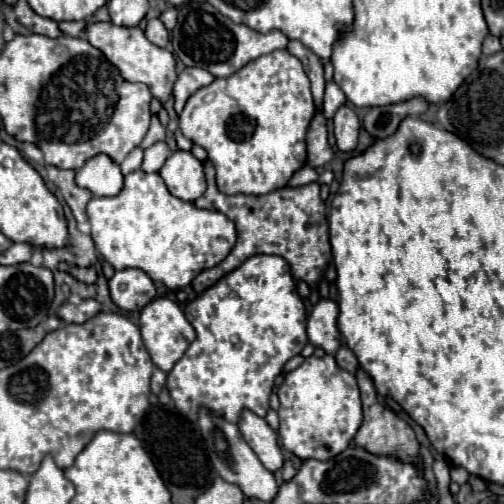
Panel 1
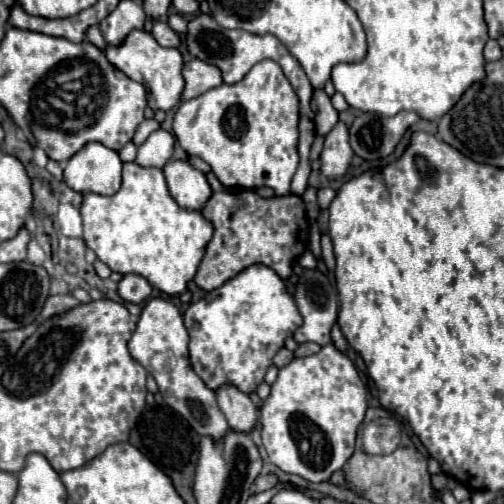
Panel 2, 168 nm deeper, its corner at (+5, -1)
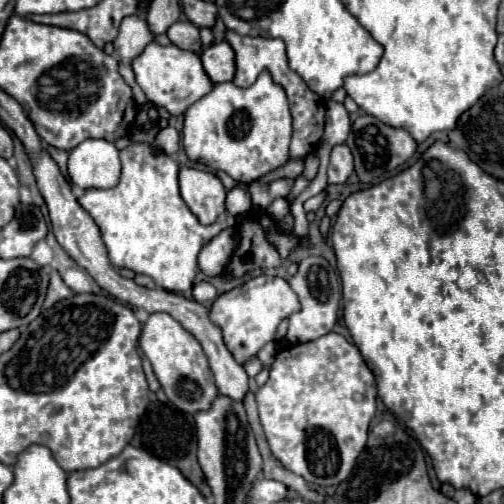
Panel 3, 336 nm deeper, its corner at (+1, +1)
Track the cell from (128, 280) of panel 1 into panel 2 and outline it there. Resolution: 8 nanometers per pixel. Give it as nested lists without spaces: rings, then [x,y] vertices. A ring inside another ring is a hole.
[[[125,274],[117,286],[117,292],[123,300],[133,302],[133,304],[141,304],[145,298],[149,298],[151,284],[139,274]]]

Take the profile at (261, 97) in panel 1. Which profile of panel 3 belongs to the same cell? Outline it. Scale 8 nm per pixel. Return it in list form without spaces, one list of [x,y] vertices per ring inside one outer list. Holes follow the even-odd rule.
[[[263,70],[257,82],[251,84],[249,88],[239,88],[233,82],[215,84],[209,94],[191,104],[183,120],[183,148],[189,160],[205,164],[209,170],[223,170],[233,180],[249,184],[289,162],[291,132],[293,132],[293,118],[287,94],[279,84],[273,82],[269,70]]]

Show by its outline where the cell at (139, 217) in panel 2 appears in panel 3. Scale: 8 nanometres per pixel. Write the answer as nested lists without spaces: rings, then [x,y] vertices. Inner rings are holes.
[[[131,144],[121,150],[121,164],[121,180],[115,188],[89,188],[79,198],[79,204],[99,226],[113,266],[151,276],[163,290],[189,292],[199,272],[197,256],[201,248],[237,220],[223,212],[213,226],[203,226],[179,196],[179,166],[165,154],[153,156],[149,144]]]

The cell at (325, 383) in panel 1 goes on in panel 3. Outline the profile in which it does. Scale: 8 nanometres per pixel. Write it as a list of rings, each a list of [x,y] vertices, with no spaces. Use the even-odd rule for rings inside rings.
[[[329,332],[309,344],[281,348],[269,380],[255,394],[259,418],[275,458],[317,486],[343,482],[365,448],[377,386],[355,344]]]

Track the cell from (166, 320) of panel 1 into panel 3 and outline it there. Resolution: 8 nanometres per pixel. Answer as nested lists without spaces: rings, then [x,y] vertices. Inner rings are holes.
[[[153,312],[149,320],[143,324],[139,336],[141,352],[149,358],[161,388],[165,390],[171,404],[187,414],[205,412],[217,398],[217,386],[213,380],[213,372],[209,372],[207,356],[199,344],[199,340],[189,334],[173,316],[167,312]]]

